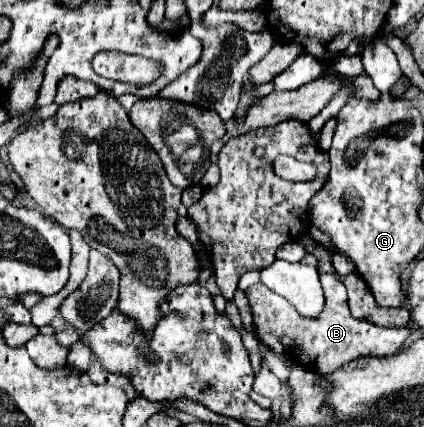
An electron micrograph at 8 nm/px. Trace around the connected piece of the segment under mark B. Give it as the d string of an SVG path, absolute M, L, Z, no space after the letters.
M324 274L320 280L326 294L326 308L316 320L304 320L292 308L292 304L288 304L288 300L268 290L262 282L246 290L254 332L264 346L290 358L292 364L300 364L316 372L332 372L332 368L340 368L358 356L390 356L402 348L408 336L408 328L376 328L376 324L354 320L348 308L346 286L338 280L338 276Z

